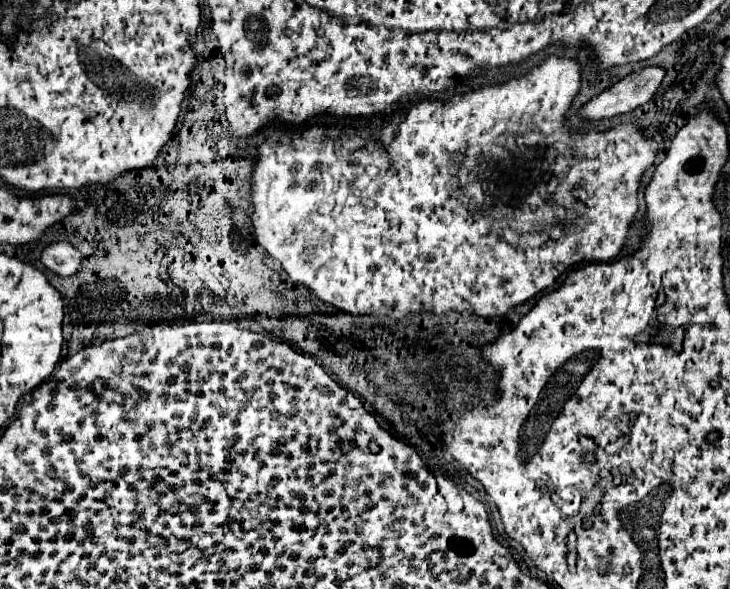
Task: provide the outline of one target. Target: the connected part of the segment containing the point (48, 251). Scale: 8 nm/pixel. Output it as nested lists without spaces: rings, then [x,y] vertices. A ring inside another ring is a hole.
[[[69,242],[47,244],[41,254],[41,262],[47,270],[55,272],[61,278],[75,276],[81,270],[81,254]]]

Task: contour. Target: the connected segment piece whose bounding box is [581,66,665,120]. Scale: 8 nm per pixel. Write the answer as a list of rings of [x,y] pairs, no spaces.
[[[647,66],[637,72],[631,72],[627,78],[619,80],[581,108],[581,116],[589,120],[605,120],[625,112],[635,110],[645,104],[657,92],[665,76],[663,66]]]

